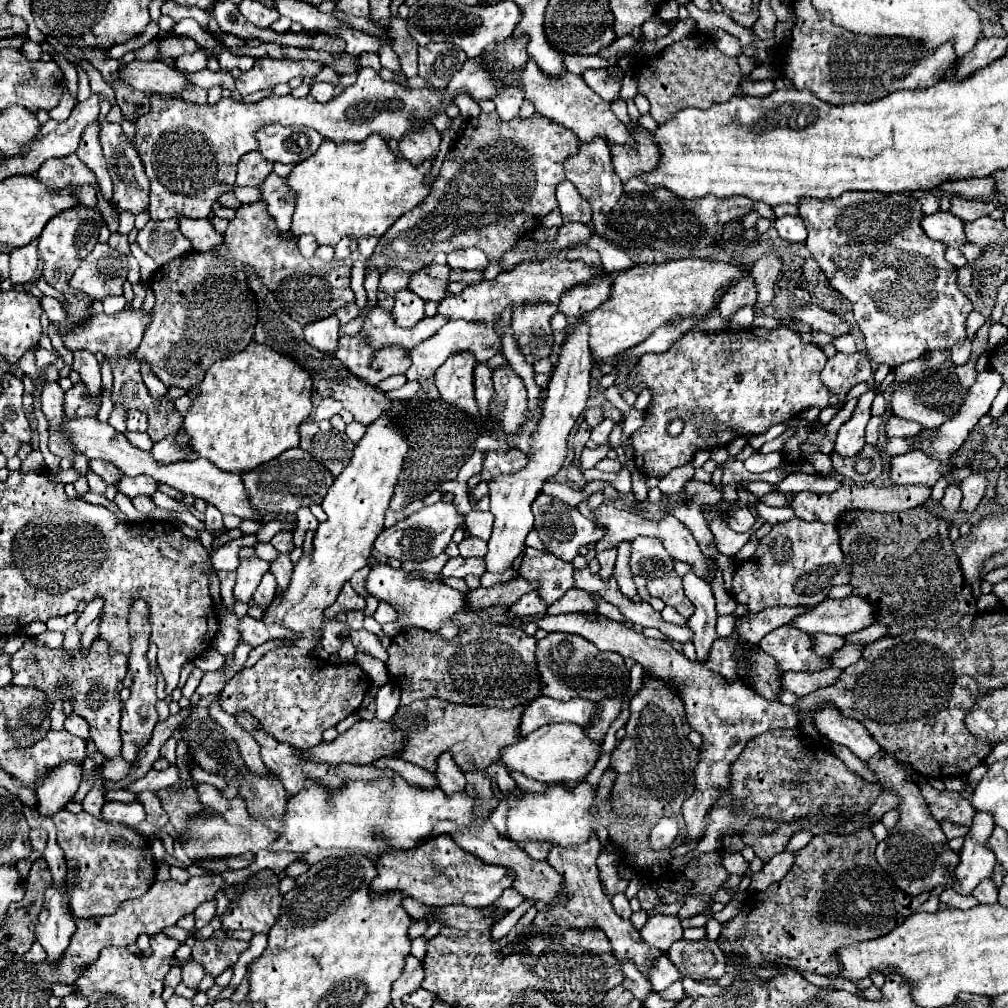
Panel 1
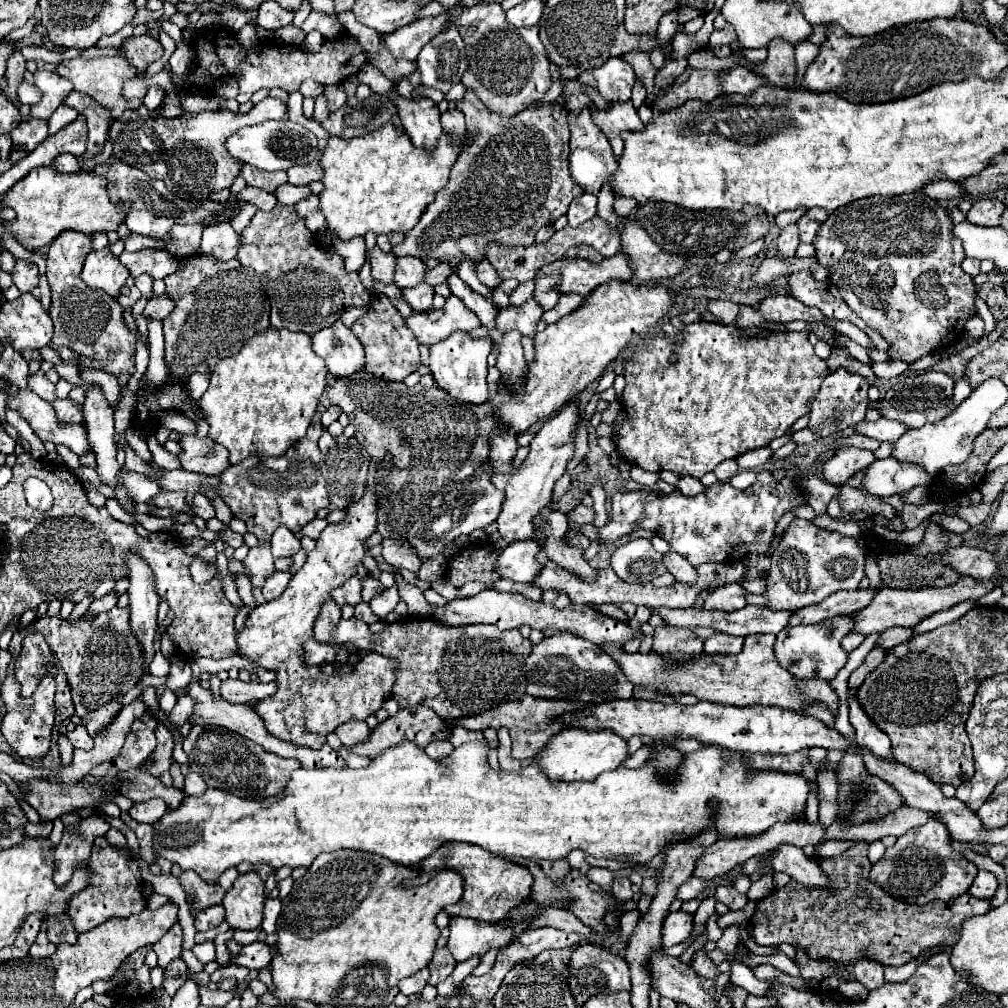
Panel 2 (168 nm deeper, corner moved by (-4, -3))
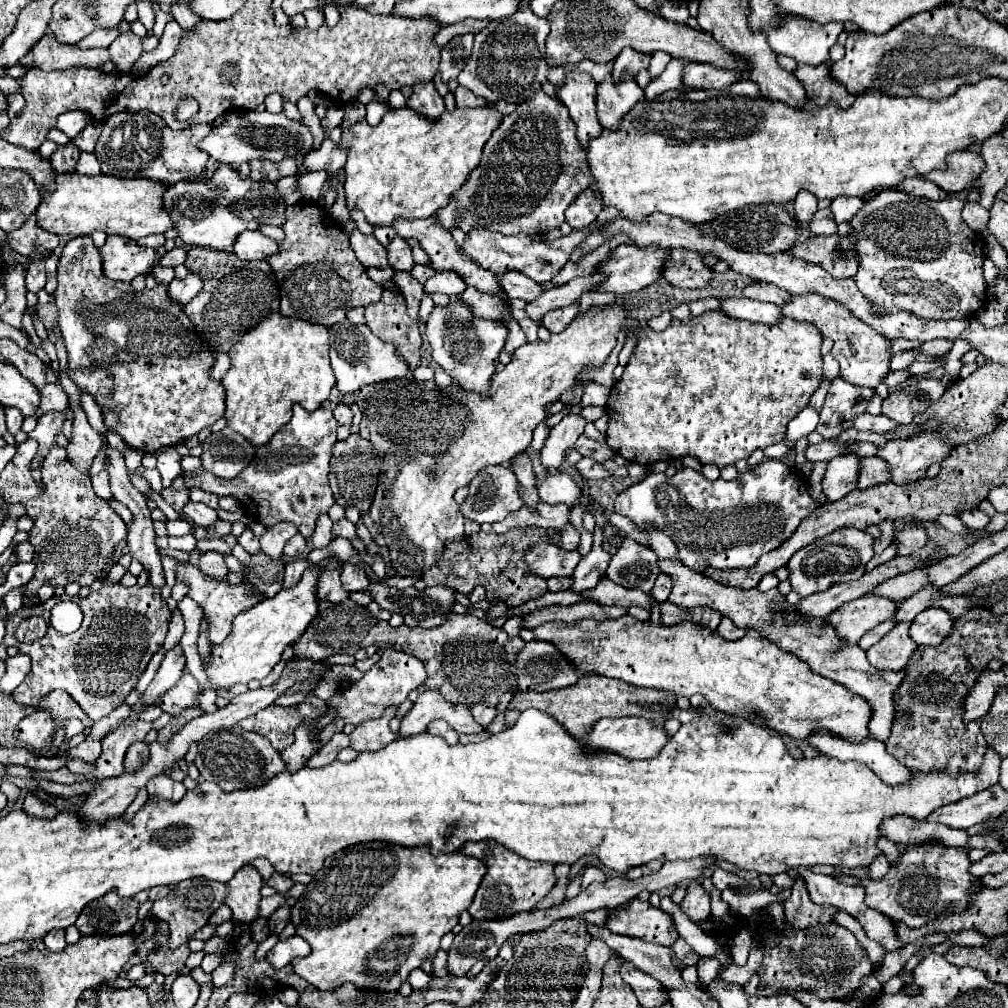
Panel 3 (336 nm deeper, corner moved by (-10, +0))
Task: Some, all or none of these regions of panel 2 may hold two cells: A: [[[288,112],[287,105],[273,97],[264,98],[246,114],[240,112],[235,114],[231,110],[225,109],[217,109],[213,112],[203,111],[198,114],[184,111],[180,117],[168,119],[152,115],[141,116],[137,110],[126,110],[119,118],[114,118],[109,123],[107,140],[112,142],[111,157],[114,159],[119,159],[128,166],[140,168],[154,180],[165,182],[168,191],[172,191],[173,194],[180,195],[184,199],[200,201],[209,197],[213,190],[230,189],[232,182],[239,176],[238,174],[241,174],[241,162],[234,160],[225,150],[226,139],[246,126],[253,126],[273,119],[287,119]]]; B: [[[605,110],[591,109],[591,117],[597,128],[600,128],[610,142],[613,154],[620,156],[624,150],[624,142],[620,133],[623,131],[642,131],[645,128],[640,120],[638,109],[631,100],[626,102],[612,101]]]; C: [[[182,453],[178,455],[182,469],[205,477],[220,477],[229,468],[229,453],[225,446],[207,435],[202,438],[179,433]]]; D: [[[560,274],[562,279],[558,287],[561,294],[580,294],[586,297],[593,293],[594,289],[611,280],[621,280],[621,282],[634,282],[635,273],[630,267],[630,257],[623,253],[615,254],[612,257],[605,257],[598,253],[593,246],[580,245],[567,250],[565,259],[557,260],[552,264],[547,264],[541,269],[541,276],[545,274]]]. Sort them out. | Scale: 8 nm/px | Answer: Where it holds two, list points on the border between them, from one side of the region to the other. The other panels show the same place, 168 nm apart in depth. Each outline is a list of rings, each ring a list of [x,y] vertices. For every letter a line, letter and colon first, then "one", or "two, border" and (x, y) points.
A: one
B: one
C: one
D: two, border (565, 257), (584, 257), (592, 262), (597, 262), (605, 257)

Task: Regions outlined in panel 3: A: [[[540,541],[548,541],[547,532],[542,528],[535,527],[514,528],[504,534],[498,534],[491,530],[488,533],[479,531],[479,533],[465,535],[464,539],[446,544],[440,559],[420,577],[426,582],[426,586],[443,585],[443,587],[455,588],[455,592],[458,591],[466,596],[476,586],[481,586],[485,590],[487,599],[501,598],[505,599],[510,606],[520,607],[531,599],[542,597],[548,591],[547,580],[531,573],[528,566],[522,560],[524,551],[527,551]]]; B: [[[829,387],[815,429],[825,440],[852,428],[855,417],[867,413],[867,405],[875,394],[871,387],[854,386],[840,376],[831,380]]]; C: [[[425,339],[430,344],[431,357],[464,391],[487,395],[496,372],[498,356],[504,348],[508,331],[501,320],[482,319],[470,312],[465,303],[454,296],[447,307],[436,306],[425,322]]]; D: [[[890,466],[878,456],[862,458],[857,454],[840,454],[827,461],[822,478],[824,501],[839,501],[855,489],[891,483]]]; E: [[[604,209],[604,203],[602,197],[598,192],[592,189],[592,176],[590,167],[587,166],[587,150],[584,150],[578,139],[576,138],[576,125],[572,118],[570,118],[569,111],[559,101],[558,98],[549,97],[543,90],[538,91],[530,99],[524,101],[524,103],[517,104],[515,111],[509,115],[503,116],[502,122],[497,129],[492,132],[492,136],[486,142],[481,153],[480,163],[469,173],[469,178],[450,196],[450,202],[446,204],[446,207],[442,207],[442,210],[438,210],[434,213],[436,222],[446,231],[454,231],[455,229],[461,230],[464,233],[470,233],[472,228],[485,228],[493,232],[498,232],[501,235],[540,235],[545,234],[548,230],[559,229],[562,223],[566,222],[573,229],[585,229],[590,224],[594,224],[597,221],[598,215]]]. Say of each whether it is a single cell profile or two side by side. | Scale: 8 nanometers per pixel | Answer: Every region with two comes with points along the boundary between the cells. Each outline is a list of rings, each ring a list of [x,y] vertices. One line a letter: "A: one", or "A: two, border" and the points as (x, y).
A: one
B: one
C: one
D: two, border (862, 458), (857, 476), (857, 487)
E: two, border (591, 189), (585, 189), (581, 192), (565, 209), (565, 221)

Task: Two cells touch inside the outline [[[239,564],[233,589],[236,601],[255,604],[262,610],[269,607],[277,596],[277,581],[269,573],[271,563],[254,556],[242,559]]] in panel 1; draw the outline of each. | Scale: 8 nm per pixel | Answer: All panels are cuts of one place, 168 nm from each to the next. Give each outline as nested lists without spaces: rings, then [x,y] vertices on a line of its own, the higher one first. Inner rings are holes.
[[[254,556],[242,559],[239,564],[233,589],[234,598],[236,601],[250,604],[262,576],[269,572],[271,563]]]
[[[266,572],[266,574],[262,576],[254,592],[254,596],[252,596],[251,603],[257,605],[257,607],[261,607],[262,610],[264,610],[265,607],[269,607],[269,604],[271,604],[272,600],[277,596],[276,586],[277,581],[274,575]]]

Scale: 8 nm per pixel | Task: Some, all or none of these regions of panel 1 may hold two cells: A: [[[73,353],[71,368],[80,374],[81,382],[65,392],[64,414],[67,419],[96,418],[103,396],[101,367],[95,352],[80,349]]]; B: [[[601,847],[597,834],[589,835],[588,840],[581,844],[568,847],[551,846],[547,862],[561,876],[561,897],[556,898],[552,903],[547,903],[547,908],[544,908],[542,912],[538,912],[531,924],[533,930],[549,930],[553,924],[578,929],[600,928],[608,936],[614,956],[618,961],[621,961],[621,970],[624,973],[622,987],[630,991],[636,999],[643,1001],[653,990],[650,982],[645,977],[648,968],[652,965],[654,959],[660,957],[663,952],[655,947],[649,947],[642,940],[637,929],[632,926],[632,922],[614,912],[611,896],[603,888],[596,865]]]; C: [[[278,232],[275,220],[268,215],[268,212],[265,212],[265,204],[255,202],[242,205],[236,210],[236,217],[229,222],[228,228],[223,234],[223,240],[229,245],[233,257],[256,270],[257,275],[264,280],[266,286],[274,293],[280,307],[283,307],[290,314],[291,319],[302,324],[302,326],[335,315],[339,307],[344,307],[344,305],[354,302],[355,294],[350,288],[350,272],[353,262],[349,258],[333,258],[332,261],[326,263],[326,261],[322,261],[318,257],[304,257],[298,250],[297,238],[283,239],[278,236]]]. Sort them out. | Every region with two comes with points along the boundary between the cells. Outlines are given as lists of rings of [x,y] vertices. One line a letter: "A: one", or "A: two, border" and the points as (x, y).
A: two, border (81, 382), (85, 385), (86, 390), (93, 395), (101, 388)
B: two, border (621, 961), (629, 958), (645, 975)
C: one

